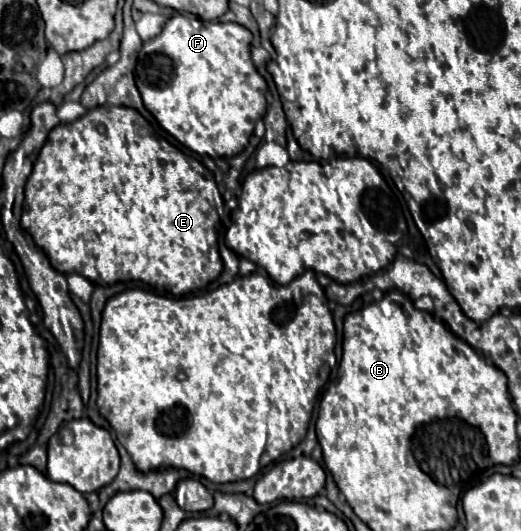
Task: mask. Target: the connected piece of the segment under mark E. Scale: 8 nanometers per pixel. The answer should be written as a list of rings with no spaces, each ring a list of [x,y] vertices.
[[[100,105],[80,119],[72,123],[56,125],[44,147],[40,149],[40,155],[34,163],[34,169],[26,181],[26,199],[24,199],[24,211],[22,211],[22,227],[32,235],[34,243],[48,255],[52,267],[56,271],[70,275],[78,273],[86,279],[92,279],[96,285],[112,285],[118,281],[144,281],[154,287],[168,289],[172,295],[188,295],[200,289],[206,289],[208,283],[212,283],[224,269],[220,253],[218,253],[218,233],[216,227],[220,225],[220,217],[216,206],[225,205],[210,169],[206,169],[198,159],[182,153],[180,149],[172,147],[165,139],[154,133],[154,129],[148,125],[148,121],[132,107],[118,107],[118,105]]]

